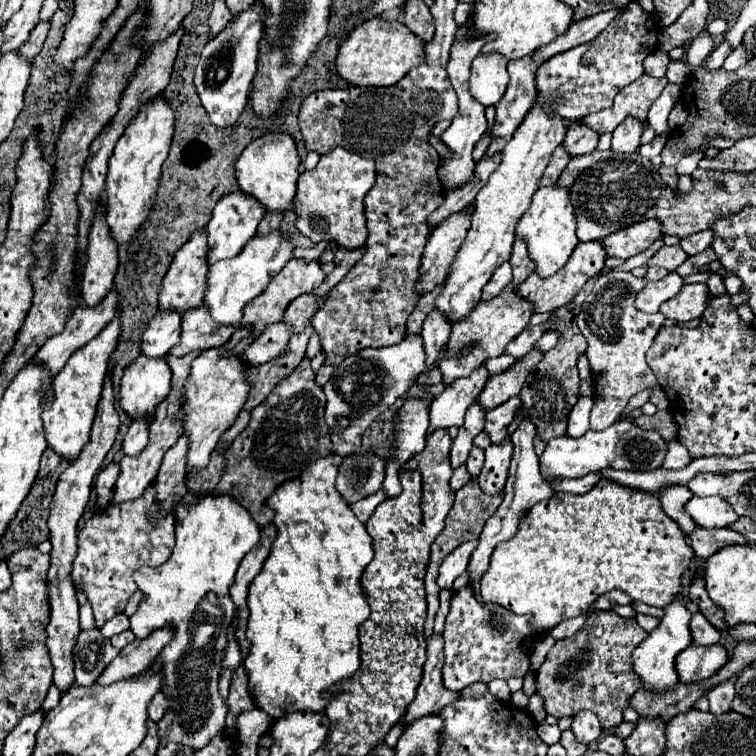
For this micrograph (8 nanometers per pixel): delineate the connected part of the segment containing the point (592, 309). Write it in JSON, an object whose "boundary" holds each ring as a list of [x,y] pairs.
{"boundary":[[[648,268],[646,276],[638,278],[630,272],[608,272],[600,274],[592,292],[586,296],[582,310],[578,314],[578,328],[588,340],[586,356],[592,368],[594,380],[594,408],[590,414],[590,428],[604,430],[612,426],[628,400],[644,388],[658,386],[654,372],[646,364],[646,352],[652,346],[658,330],[664,324],[662,312],[638,312],[634,308],[634,300],[638,292],[648,284],[664,278],[668,272],[664,268]]]}

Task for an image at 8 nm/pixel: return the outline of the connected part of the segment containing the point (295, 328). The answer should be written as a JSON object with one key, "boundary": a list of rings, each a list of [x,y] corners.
{"boundary":[[[312,292],[304,294],[304,296],[298,296],[296,300],[290,302],[290,306],[284,314],[284,322],[292,326],[292,332],[300,332],[302,328],[306,328],[306,324],[312,322],[316,310],[322,308],[324,300],[326,300],[326,296],[322,296],[322,300],[318,300],[318,304],[314,304]]]}

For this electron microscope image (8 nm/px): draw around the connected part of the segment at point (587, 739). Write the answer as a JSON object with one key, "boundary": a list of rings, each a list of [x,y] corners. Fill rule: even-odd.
{"boundary":[[[582,710],[572,718],[572,732],[586,746],[594,744],[602,736],[598,718],[594,716],[594,712],[588,712],[588,710]]]}

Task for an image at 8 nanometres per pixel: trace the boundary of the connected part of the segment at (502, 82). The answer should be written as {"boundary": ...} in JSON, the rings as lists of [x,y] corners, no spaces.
{"boundary":[[[480,52],[472,62],[472,76],[470,76],[470,92],[472,96],[484,104],[496,104],[508,86],[508,72],[506,72],[506,60],[498,54],[484,54]]]}

